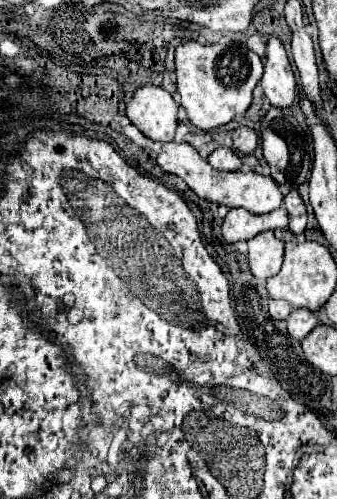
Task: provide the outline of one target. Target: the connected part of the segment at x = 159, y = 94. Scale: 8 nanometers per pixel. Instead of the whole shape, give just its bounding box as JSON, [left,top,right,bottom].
[125,85,177,141]

